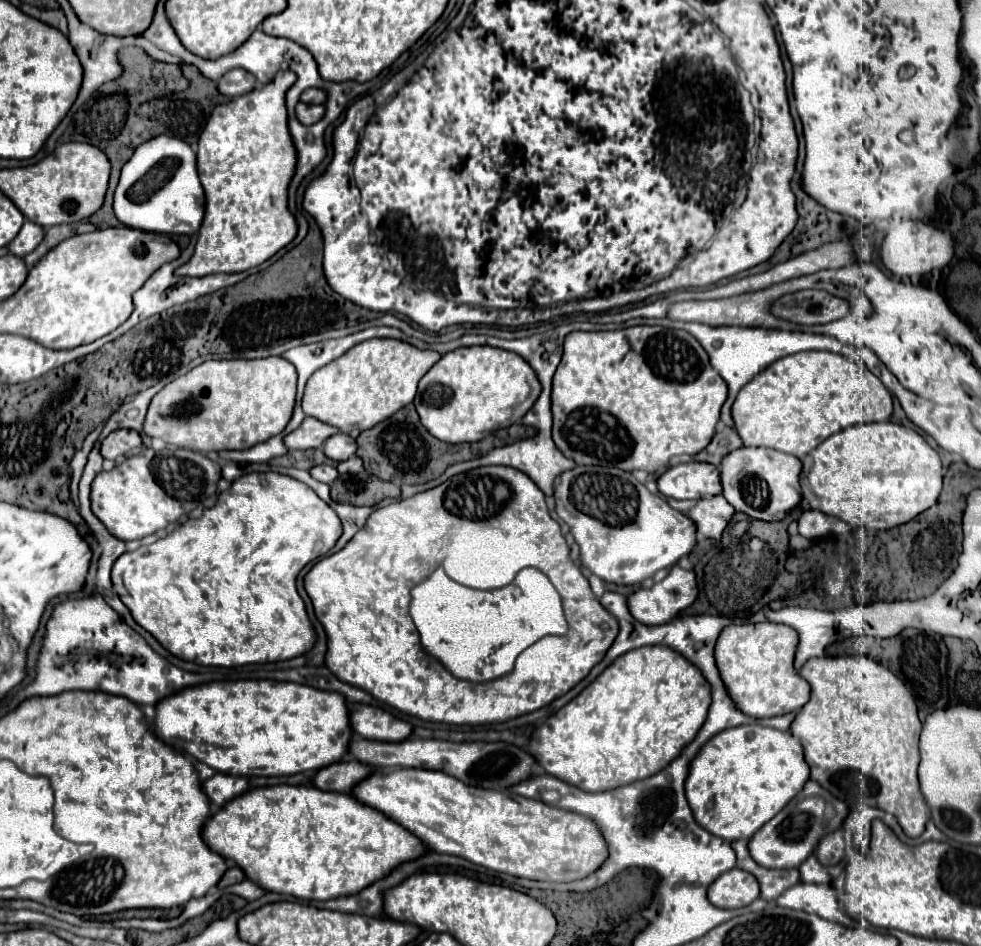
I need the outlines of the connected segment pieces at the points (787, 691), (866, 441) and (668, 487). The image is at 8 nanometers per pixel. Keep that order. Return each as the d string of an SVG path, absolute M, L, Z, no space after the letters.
M770 621L762 623L731 624L720 633L716 643L716 665L720 669L720 677L728 689L728 695L736 703L736 707L756 719L776 717L790 711L800 711L810 701L810 685L800 677L794 669L794 655L798 647L798 633L792 627Z
M896 423L848 427L802 459L802 497L806 503L852 527L892 529L930 509L942 491L942 461L914 429Z
M680 463L658 477L658 489L674 499L704 499L722 493L720 471L710 463Z

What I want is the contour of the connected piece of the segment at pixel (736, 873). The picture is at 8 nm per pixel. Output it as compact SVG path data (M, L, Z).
M738 867L726 871L708 887L710 903L722 909L746 907L758 897L760 897L760 887L756 877Z

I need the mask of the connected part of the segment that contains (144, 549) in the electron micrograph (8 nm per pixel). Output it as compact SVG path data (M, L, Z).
M267 472L266 475L250 473L250 475L242 475L240 479L236 479L232 483L232 487L228 491L220 493L216 505L210 509L204 509L202 517L188 519L184 525L174 529L164 539L158 539L156 543L150 543L150 545L142 545L140 549L118 557L118 561L112 567L112 583L114 583L114 591L122 599L122 603L130 609L132 617L148 633L152 633L162 643L164 649L168 649L172 655L176 655L184 661L194 661L198 665L212 665L212 667L242 667L242 665L254 665L254 663L286 661L286 659L304 655L316 643L316 631L308 619L306 605L304 605L302 597L298 595L296 577L310 561L326 555L336 545L340 535L342 535L342 523L340 523L338 515L308 485L276 472Z

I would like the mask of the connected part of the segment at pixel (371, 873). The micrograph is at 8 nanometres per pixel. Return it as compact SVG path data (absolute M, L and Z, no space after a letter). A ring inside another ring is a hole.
M274 785L252 789L214 813L204 825L202 837L212 851L238 863L246 877L256 881L262 889L308 901L328 901L330 897L358 893L358 889L366 889L370 881L378 881L382 873L390 873L398 861L410 861L410 857L418 857L418 853L428 853L418 845L418 837L410 837L406 829L394 825L394 821L386 821L386 817L374 813L374 809L358 805L354 797L318 791L312 785Z

